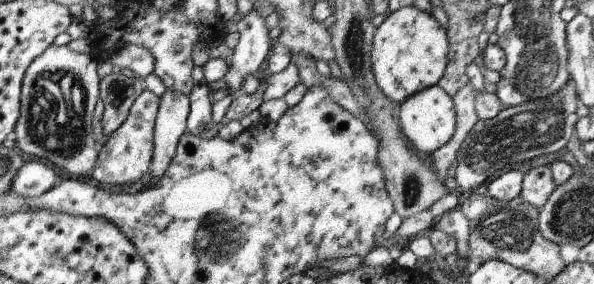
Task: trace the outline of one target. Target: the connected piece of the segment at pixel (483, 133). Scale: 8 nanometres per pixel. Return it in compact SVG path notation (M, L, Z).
M574 84L564 86L551 97L540 98L508 107L490 120L478 120L464 140L460 156L456 156L454 178L460 191L472 190L480 186L486 176L494 176L502 166L510 166L514 162L524 162L534 156L558 152L566 146L572 136L576 116L576 100L578 92Z

